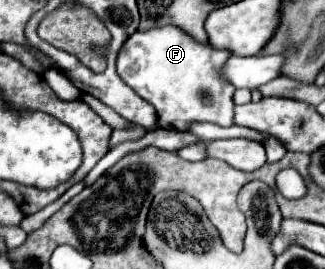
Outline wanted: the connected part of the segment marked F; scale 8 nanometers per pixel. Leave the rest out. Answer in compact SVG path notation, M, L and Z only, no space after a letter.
M165 25L135 31L117 55L117 73L135 93L139 93L139 97L157 109L159 129L171 129L171 125L173 129L183 129L177 127L177 109L181 109L181 121L207 121L231 127L235 87L221 75L221 67L231 55L231 51L215 49L209 43L191 39L191 35L179 27Z

